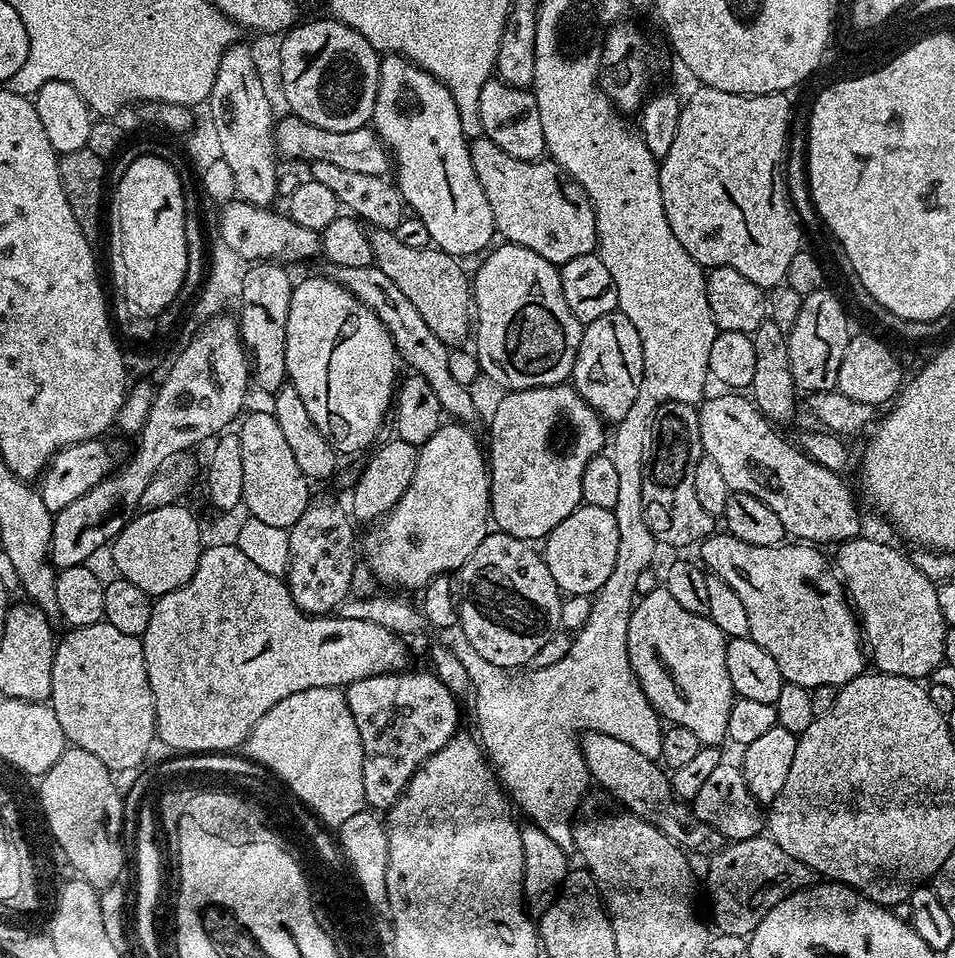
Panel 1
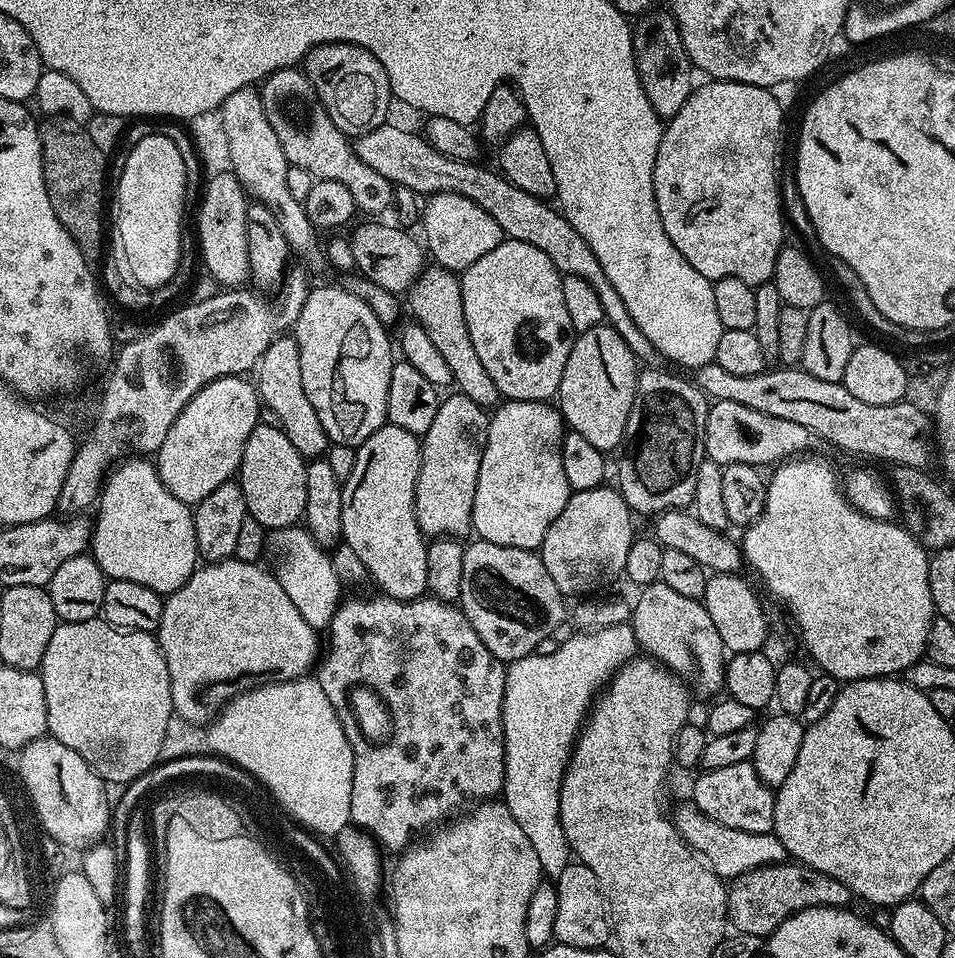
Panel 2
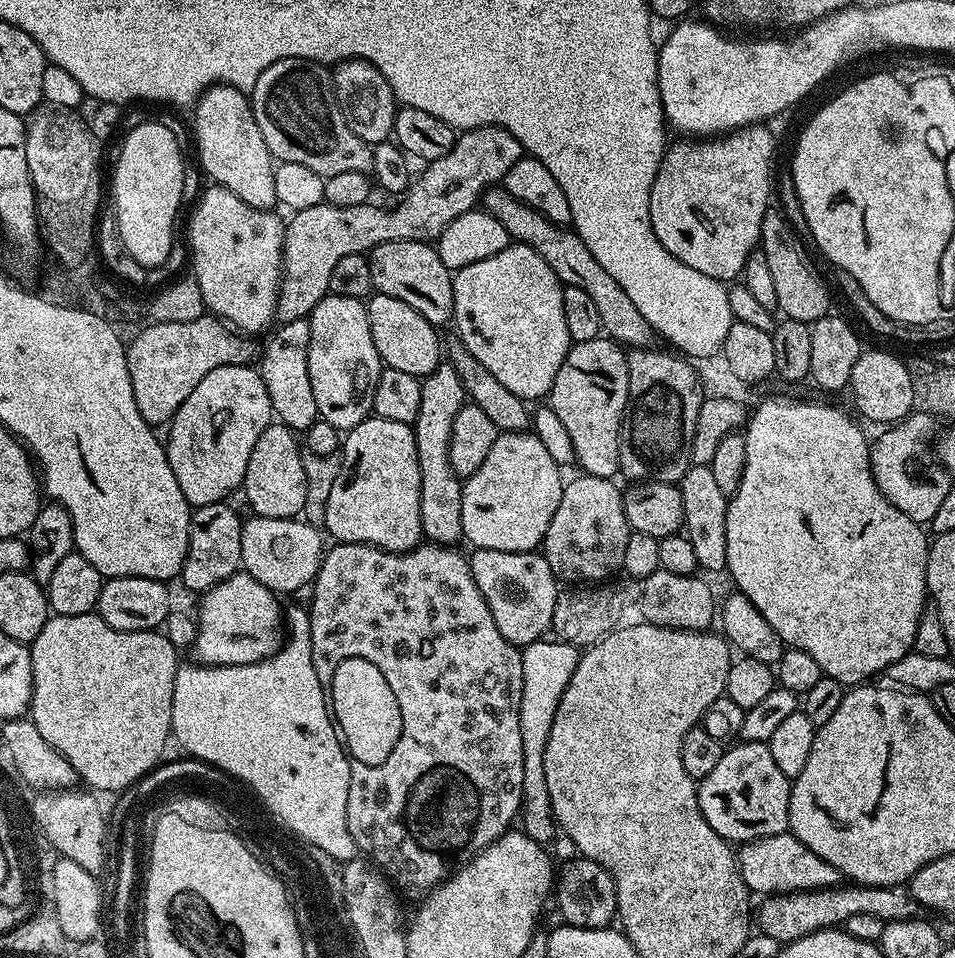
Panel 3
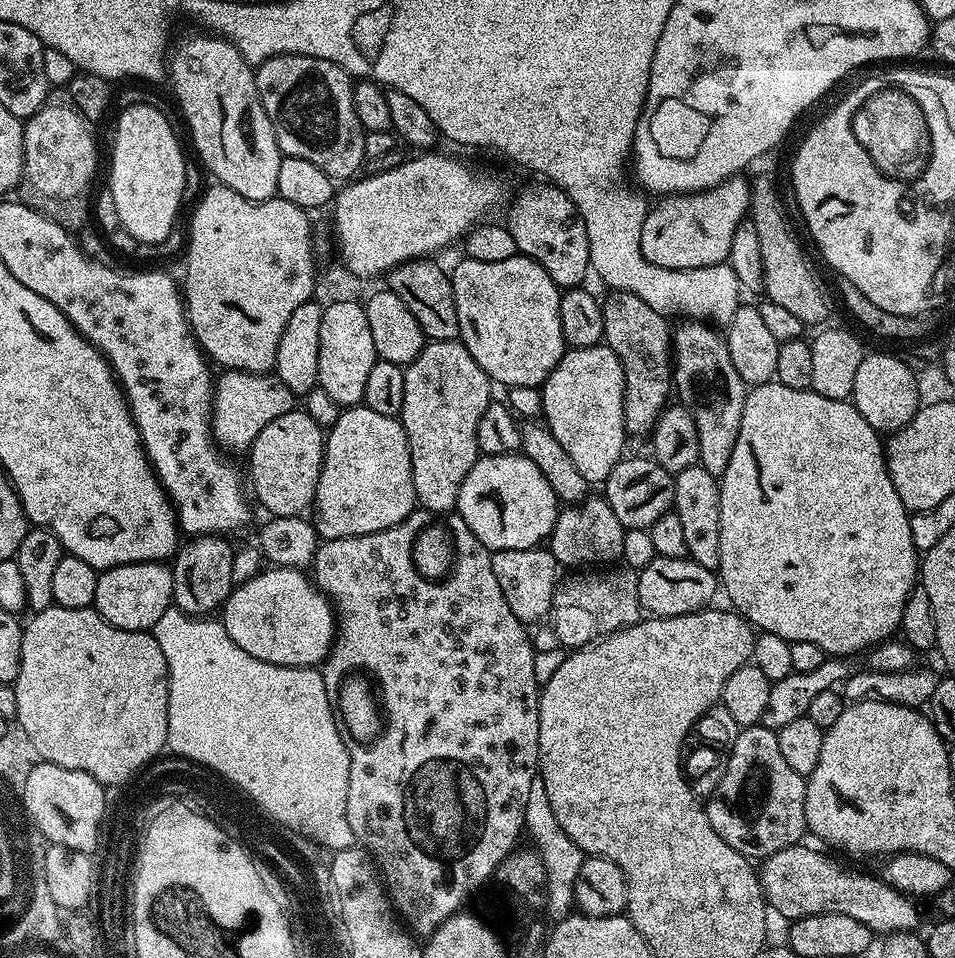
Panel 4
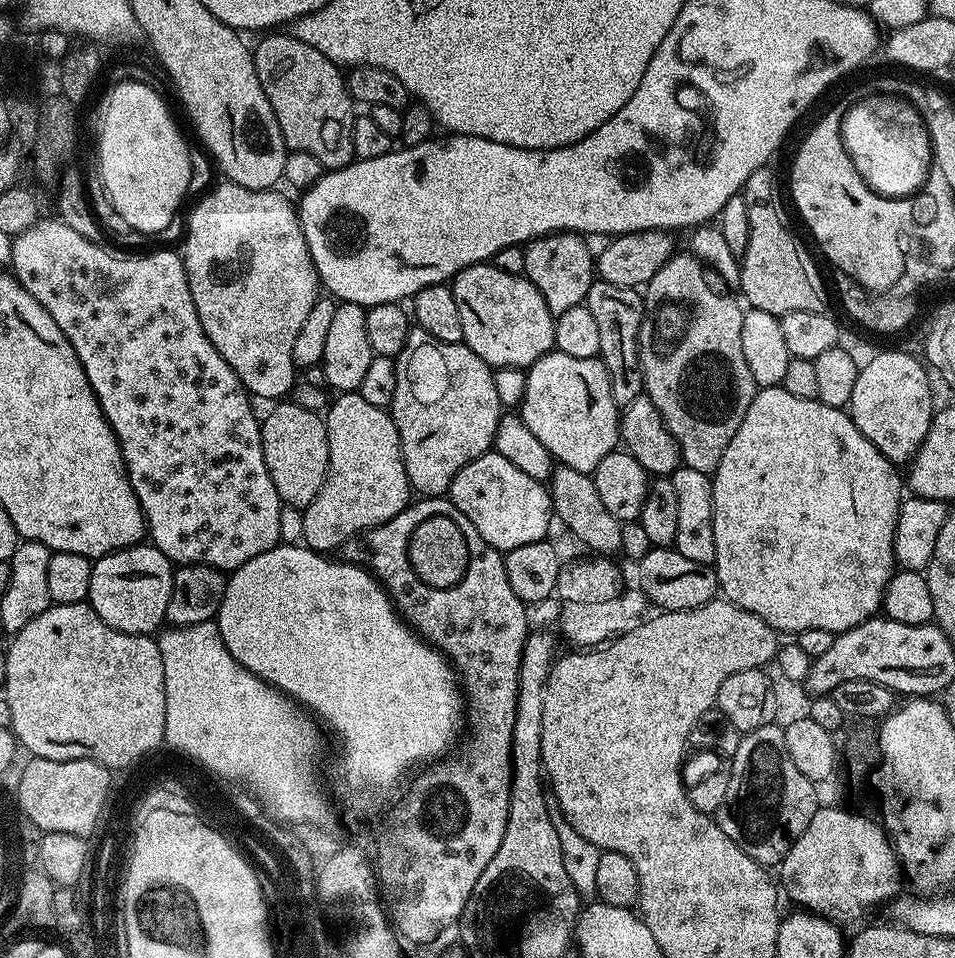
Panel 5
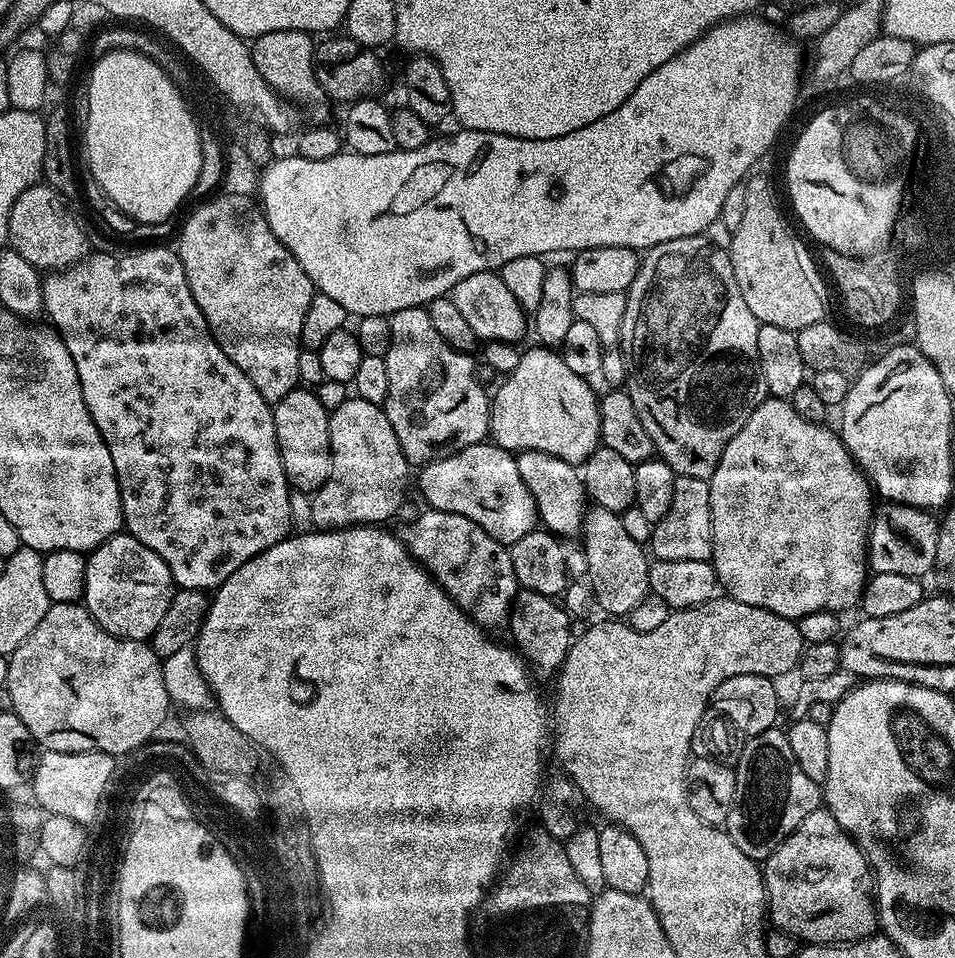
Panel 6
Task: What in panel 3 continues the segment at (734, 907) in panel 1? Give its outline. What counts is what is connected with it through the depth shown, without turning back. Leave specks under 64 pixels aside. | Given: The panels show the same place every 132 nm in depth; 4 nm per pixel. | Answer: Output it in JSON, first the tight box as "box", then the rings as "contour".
{"box":[754,882,921,942],"contour":[[[851,882],[841,883],[835,888],[819,888],[813,892],[782,892],[763,897],[760,909],[755,909],[754,920],[760,923],[763,935],[781,942],[797,940],[806,934],[814,934],[823,928],[844,926],[854,914],[872,914],[885,924],[899,920],[914,920],[921,915],[920,903],[907,887],[866,888]]]}

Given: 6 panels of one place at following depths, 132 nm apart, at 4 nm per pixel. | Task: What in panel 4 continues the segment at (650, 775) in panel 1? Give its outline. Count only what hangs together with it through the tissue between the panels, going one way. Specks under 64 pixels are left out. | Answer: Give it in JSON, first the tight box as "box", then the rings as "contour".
{"box":[759,842,920,934],"contour":[[[801,842],[794,846],[786,846],[786,850],[778,850],[778,854],[770,854],[759,865],[760,885],[764,891],[764,899],[773,913],[781,912],[788,922],[804,919],[810,915],[823,912],[830,914],[846,914],[855,921],[868,926],[873,934],[891,934],[894,932],[910,932],[919,929],[920,912],[916,909],[917,901],[897,888],[891,888],[879,875],[867,876],[864,872],[851,872],[834,860],[827,860],[816,848],[807,848]]]}

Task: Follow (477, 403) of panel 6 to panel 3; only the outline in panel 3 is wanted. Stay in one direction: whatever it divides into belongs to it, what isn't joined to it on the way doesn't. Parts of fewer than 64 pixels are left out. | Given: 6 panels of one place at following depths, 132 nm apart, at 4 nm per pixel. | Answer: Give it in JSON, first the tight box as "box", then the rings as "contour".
{"box":[414,362,466,546],"contour":[[[444,362],[423,377],[420,389],[422,406],[418,406],[418,418],[414,425],[420,471],[420,530],[429,541],[456,546],[464,535],[462,480],[450,466],[450,430],[458,410],[466,402],[464,387],[452,365]]]}

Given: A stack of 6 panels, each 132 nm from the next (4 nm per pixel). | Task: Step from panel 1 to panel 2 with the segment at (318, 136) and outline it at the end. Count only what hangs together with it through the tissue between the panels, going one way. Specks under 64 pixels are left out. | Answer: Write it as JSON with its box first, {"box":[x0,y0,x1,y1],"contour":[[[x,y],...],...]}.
{"box":[355,122,658,366],"contour":[[[386,122],[366,134],[355,137],[356,153],[358,158],[362,158],[362,162],[366,162],[366,166],[378,170],[378,174],[382,174],[382,178],[386,178],[393,186],[406,186],[417,194],[437,192],[462,194],[462,198],[470,198],[474,206],[482,206],[482,210],[486,210],[486,214],[490,214],[490,218],[498,222],[507,239],[530,242],[530,246],[542,250],[542,254],[546,254],[546,258],[554,262],[554,266],[561,274],[577,276],[590,282],[590,286],[594,286],[594,294],[598,294],[598,302],[602,302],[606,323],[614,330],[618,330],[618,334],[622,334],[626,346],[630,346],[637,361],[644,366],[657,363],[658,353],[650,338],[646,338],[646,334],[638,330],[634,318],[630,318],[630,310],[626,310],[626,302],[622,302],[618,290],[610,286],[606,270],[602,270],[598,258],[594,258],[594,250],[586,246],[586,238],[582,238],[582,234],[578,234],[578,230],[570,226],[563,212],[553,205],[552,209],[547,199],[526,194],[526,190],[518,190],[518,186],[514,186],[495,167],[483,168],[480,162],[450,158],[434,150],[434,146],[429,144],[419,131],[411,132],[408,128],[399,128],[392,123]]]}

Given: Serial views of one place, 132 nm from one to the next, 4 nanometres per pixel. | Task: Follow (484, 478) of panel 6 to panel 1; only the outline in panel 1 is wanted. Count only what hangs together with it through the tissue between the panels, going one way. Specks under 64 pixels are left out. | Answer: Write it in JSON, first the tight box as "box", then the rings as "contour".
{"box":[486,382,606,541],"contour":[[[565,382],[545,388],[518,388],[504,394],[490,427],[492,433],[488,436],[488,444],[486,440],[486,459],[492,482],[491,523],[519,540],[543,541],[562,518],[580,507],[582,474],[588,463],[606,448],[605,421],[578,395],[571,383]]]}

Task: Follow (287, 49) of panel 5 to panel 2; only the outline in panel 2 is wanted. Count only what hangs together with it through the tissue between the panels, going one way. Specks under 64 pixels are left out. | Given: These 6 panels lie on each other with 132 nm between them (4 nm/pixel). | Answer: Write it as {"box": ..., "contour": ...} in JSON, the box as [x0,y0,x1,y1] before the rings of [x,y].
{"box":[259,67,394,218],"contour":[[[299,67],[283,68],[269,76],[259,85],[262,106],[266,110],[266,118],[270,118],[270,126],[274,134],[278,134],[278,142],[282,146],[282,154],[286,154],[289,165],[302,170],[310,170],[313,178],[342,182],[347,186],[354,198],[357,209],[364,212],[365,217],[376,218],[379,212],[393,207],[394,186],[378,170],[366,166],[362,158],[358,158],[353,141],[345,136],[328,116],[324,104],[318,98],[314,86]]]}

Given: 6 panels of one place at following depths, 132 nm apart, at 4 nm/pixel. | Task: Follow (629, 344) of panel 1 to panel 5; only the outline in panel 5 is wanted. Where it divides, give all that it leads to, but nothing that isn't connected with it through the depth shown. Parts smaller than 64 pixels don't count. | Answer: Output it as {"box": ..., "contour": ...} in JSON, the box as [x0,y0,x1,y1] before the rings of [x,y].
{"box":[520,351,620,473],"contour":[[[550,351],[526,369],[525,392],[520,400],[520,421],[550,450],[553,461],[579,472],[593,473],[606,454],[617,451],[620,412],[610,394],[610,374],[599,358],[570,358]]]}

